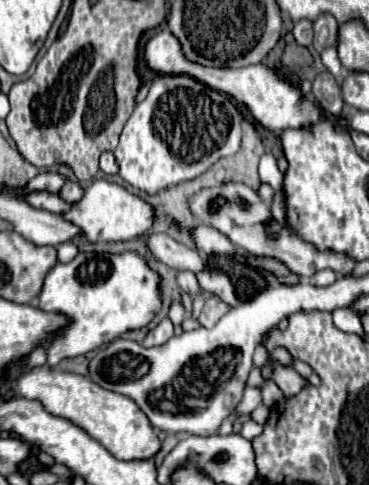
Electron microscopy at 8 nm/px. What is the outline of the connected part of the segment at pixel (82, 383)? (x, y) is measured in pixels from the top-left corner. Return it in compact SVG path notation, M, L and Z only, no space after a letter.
M50 365L32 367L16 379L16 391L24 399L40 401L52 415L64 417L82 427L86 433L98 439L116 459L152 459L160 449L160 439L154 435L150 421L132 399L114 391L106 391L82 375L52 369Z

